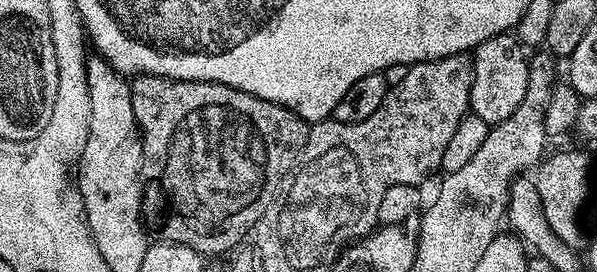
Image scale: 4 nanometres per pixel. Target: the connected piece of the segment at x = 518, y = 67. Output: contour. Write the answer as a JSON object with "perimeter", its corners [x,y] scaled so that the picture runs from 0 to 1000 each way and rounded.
{"perimeter":[[[858,118],[829,129],[791,184],[792,301],[786,353],[789,412],[802,423],[802,438],[809,438],[821,467],[843,452],[843,438],[856,438],[856,423],[863,423],[863,393],[876,379],[876,349],[883,349],[886,228],[881,169]]]}

